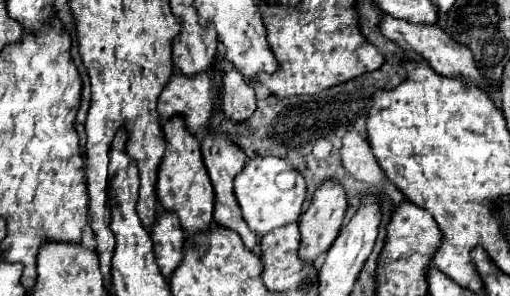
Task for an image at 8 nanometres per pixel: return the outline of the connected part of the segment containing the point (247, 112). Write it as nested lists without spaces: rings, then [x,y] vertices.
[[[229,71],[223,77],[223,95],[221,95],[221,107],[223,113],[229,121],[245,121],[253,115],[255,111],[255,91],[251,81],[247,81],[241,73],[237,71]]]

